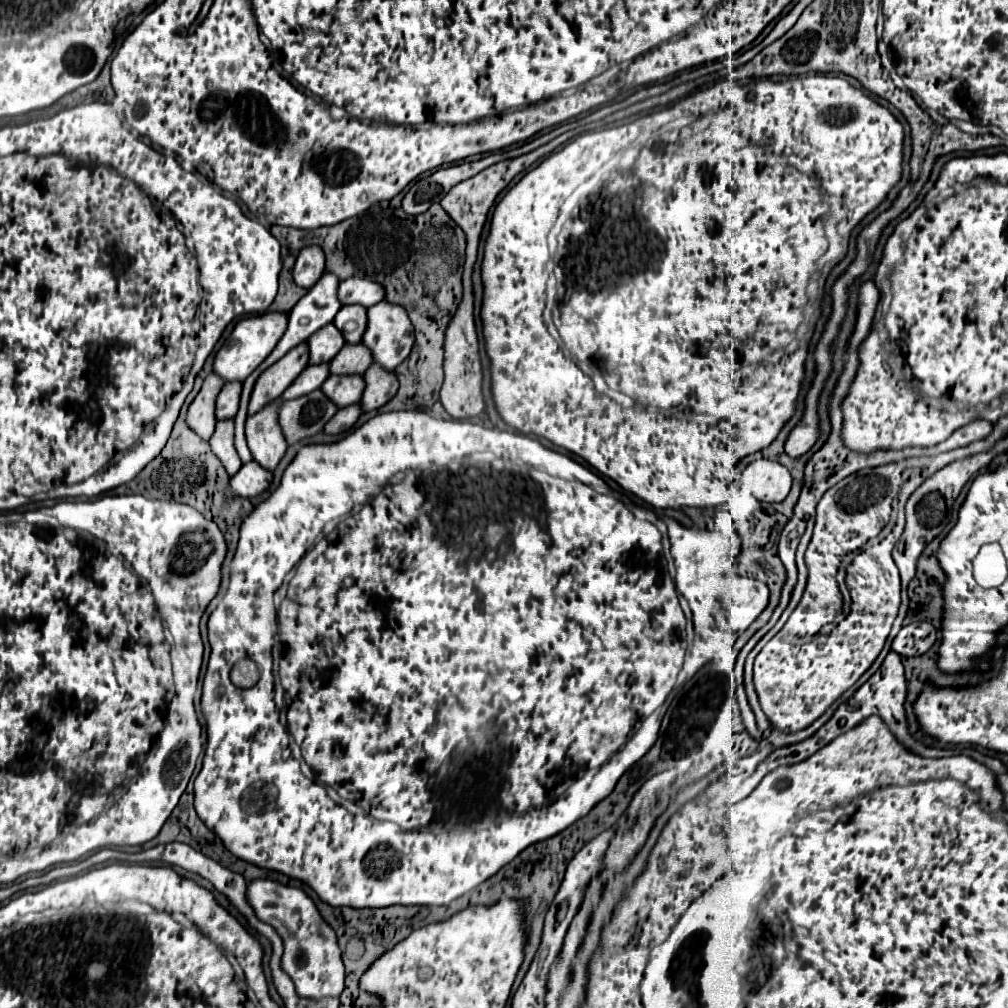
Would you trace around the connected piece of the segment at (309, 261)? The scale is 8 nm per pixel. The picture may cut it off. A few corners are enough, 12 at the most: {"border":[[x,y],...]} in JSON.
{"border":[[307,246],[297,256],[293,280],[311,288],[321,278],[325,256]]}

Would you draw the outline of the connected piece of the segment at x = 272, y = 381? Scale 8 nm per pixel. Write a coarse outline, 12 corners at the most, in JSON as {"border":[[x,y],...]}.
{"border":[[303,342],[259,376],[249,416],[275,402],[307,366]]}

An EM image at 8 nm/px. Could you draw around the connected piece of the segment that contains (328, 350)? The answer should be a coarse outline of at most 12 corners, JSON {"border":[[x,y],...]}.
{"border":[[333,324],[309,340],[309,364],[331,362],[345,346]]}

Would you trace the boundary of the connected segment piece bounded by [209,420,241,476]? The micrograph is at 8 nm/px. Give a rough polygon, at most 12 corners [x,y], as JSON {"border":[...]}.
{"border":[[233,420],[217,422],[209,446],[229,476],[241,460],[233,446]]}

